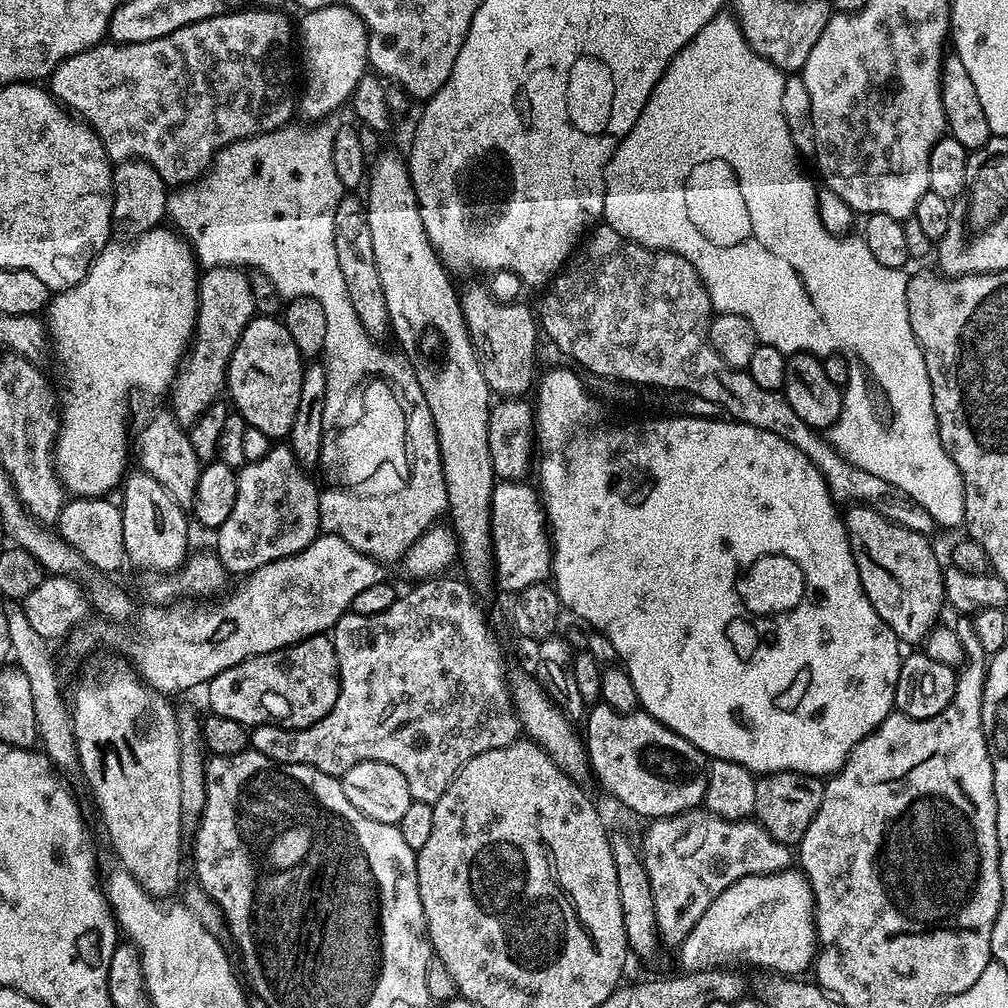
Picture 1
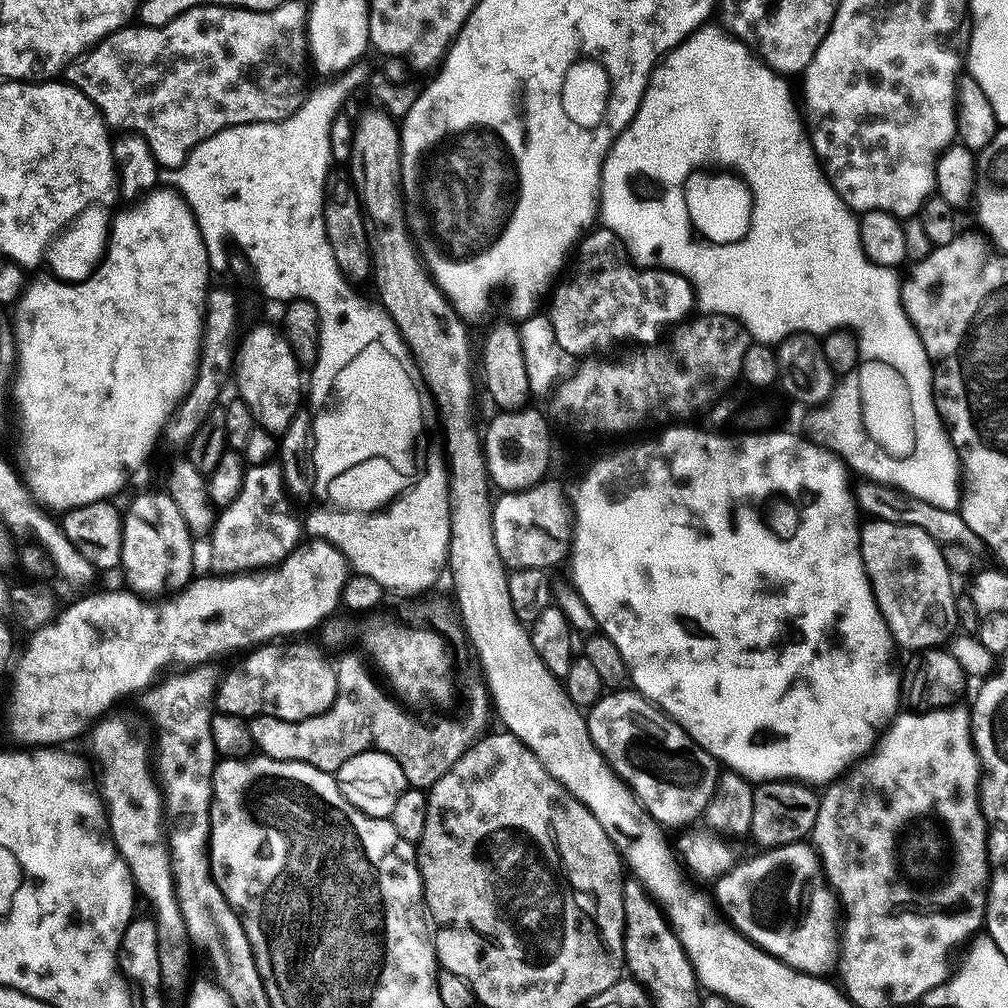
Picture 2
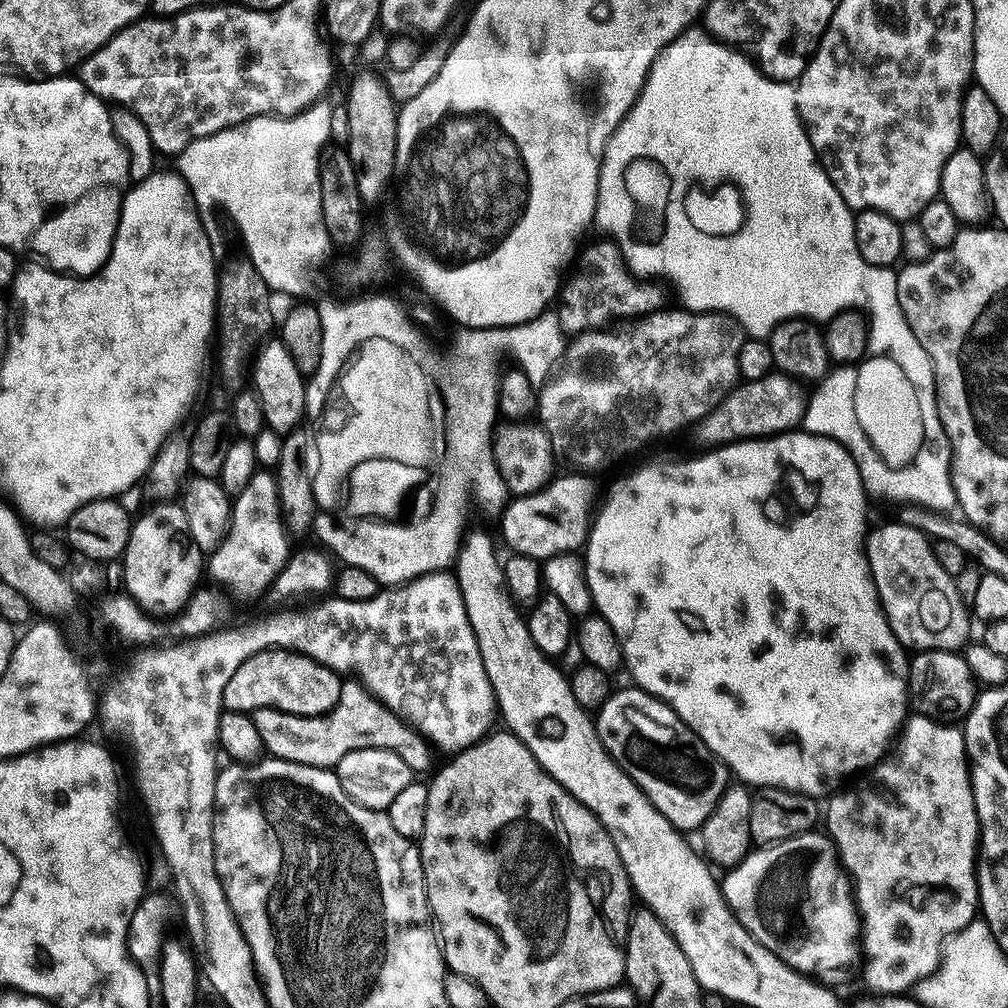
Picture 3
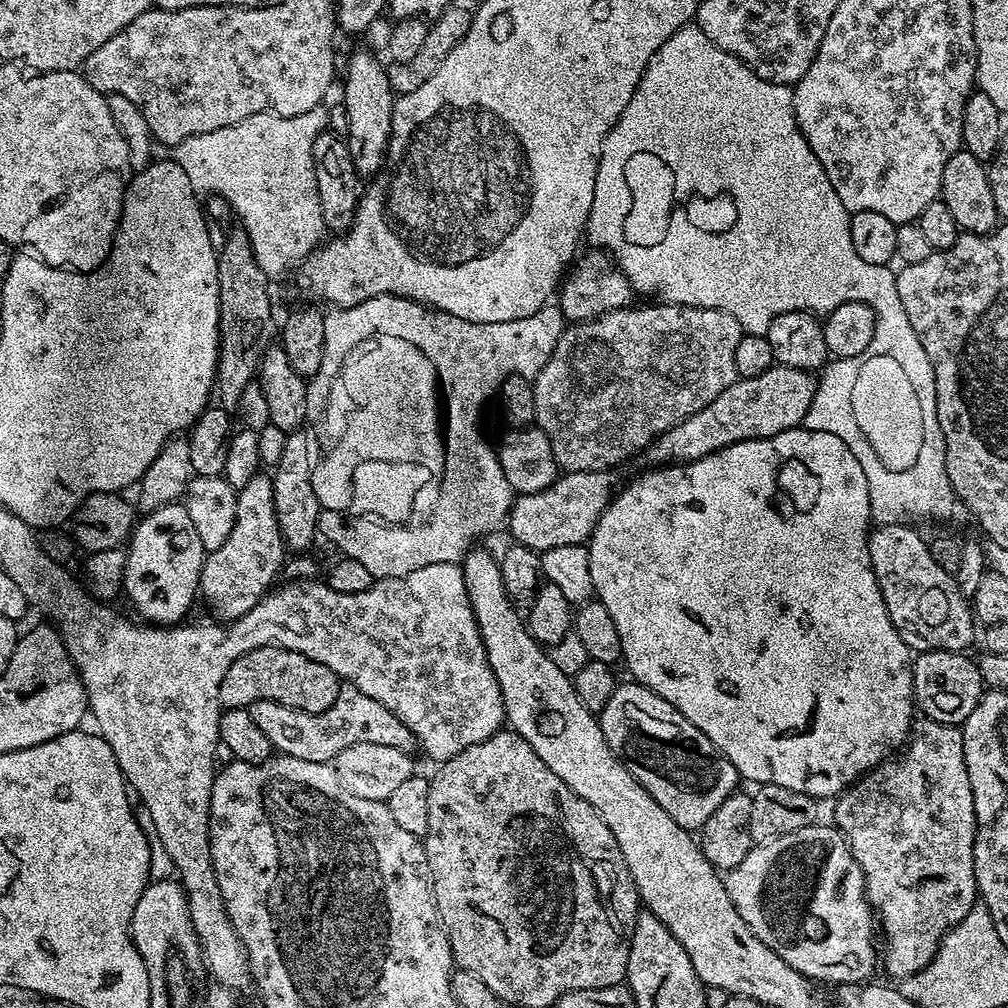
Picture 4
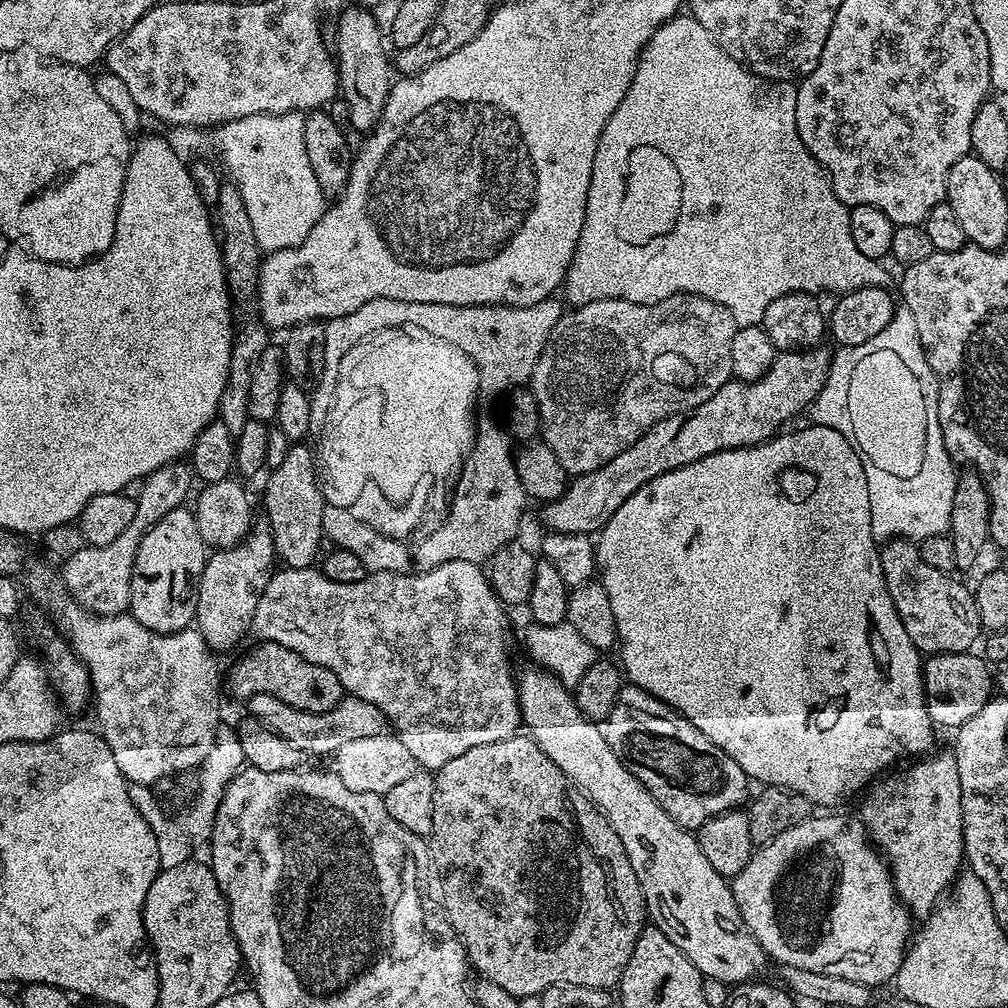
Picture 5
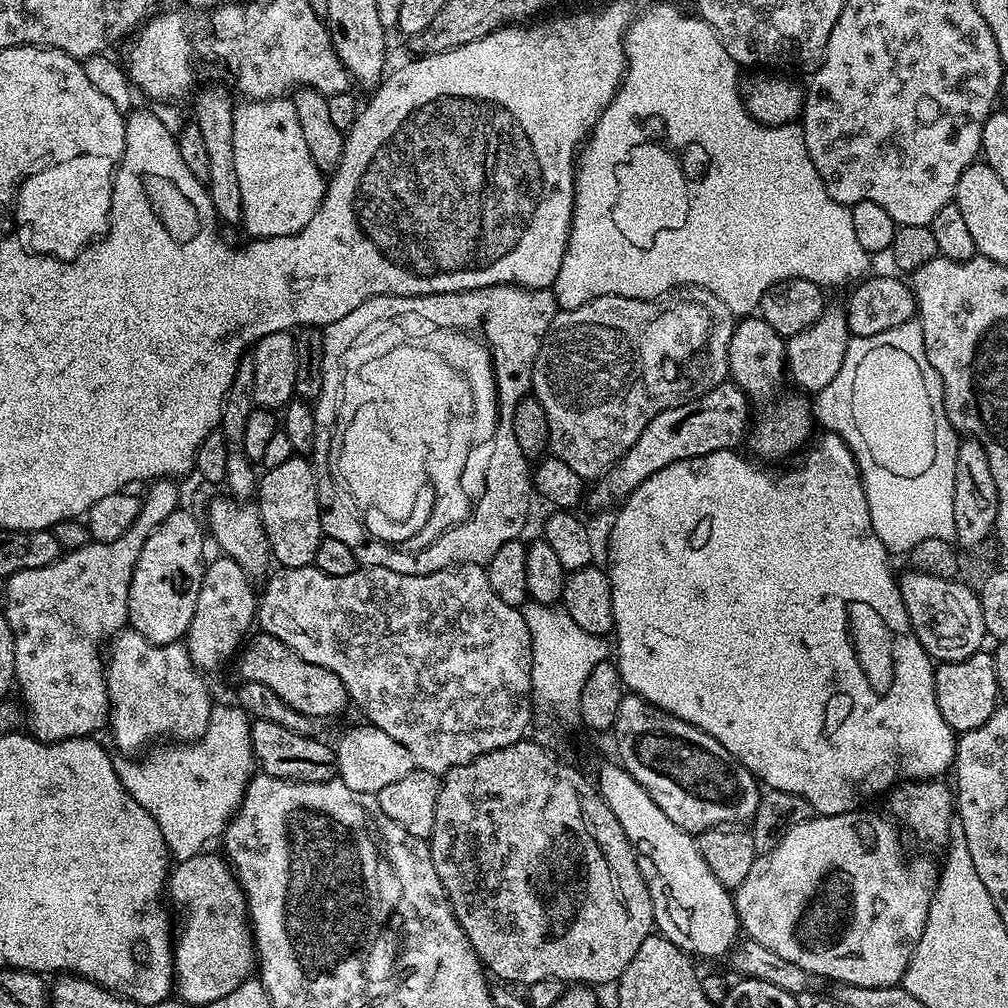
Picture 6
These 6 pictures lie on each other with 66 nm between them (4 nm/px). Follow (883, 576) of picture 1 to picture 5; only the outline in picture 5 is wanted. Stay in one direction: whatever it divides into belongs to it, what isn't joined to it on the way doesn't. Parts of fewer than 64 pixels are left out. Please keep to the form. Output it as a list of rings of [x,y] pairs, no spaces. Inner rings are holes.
[[[911,540],[887,541],[880,548],[882,574],[886,578],[886,590],[890,590],[890,598],[898,610],[898,618],[902,618],[902,626],[906,626],[906,634],[910,634],[910,642],[924,654],[938,652],[967,652],[973,647],[976,639],[981,639],[982,625],[976,609],[975,595],[964,584],[959,584],[955,575],[934,570],[934,566],[922,562],[919,547]]]

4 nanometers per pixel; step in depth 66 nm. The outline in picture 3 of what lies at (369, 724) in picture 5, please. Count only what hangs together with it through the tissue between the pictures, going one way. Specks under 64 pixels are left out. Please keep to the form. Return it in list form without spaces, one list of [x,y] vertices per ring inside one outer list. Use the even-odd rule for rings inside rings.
[[[348,679],[340,685],[338,702],[323,716],[295,716],[277,708],[260,708],[251,713],[254,727],[258,730],[258,738],[262,738],[264,743],[264,752],[277,760],[289,760],[295,764],[332,770],[338,762],[342,762],[348,752],[363,748],[381,748],[396,752],[398,758],[402,758],[402,762],[410,766],[413,774],[420,774],[428,767],[431,769],[433,749],[429,741],[408,721],[395,716],[359,679]]]

